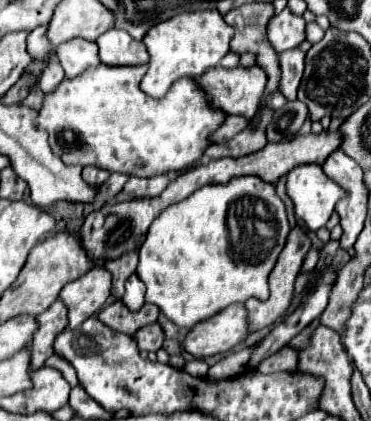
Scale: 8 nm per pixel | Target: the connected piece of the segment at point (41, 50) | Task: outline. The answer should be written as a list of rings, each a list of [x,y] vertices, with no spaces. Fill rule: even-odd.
[[[48,24],[38,26],[38,28],[32,30],[30,36],[28,36],[28,52],[30,52],[30,56],[32,56],[34,60],[48,58],[48,56],[54,54],[54,52],[52,52],[52,44],[50,44],[48,38],[46,38],[46,30],[48,30]]]

